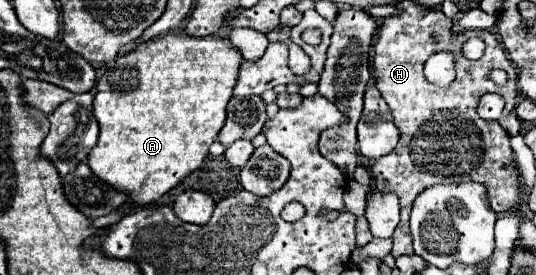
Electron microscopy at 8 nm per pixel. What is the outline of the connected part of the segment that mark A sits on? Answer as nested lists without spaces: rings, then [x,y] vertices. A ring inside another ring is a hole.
[[[165,33],[153,41],[137,43],[131,51],[109,63],[95,87],[97,95],[93,107],[101,135],[99,143],[89,153],[87,165],[91,171],[115,189],[125,191],[137,205],[159,199],[195,171],[225,123],[225,109],[243,61],[239,49],[227,43],[229,41],[215,35],[195,39],[187,33]]]

